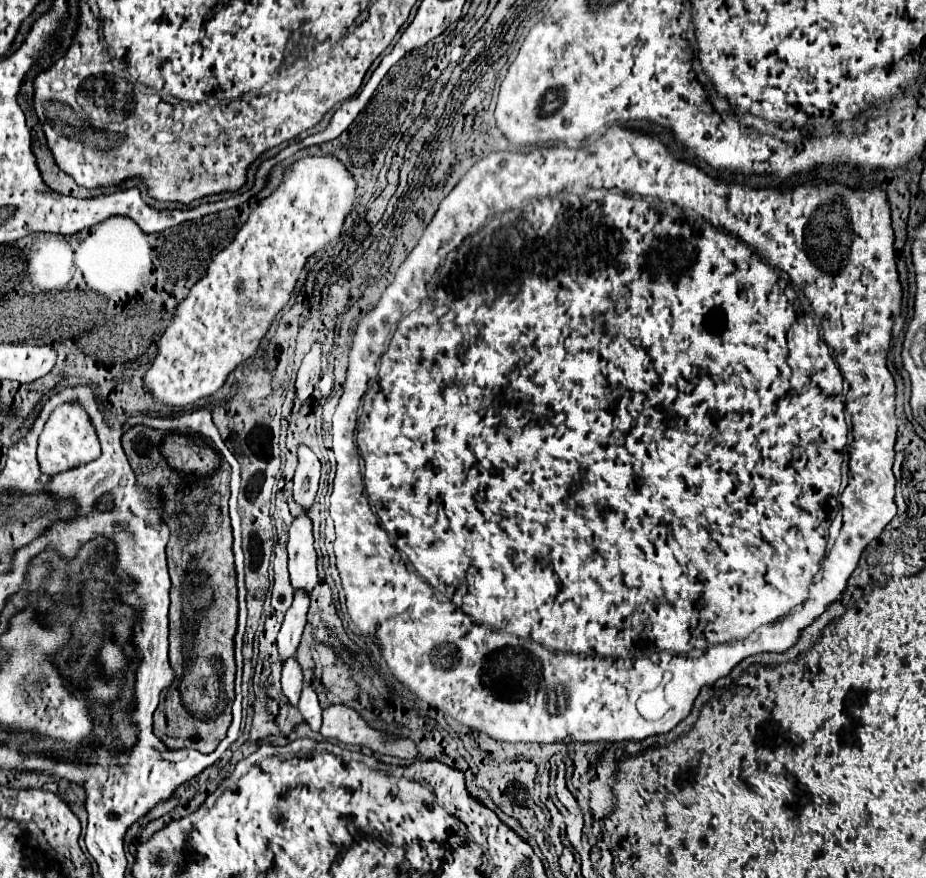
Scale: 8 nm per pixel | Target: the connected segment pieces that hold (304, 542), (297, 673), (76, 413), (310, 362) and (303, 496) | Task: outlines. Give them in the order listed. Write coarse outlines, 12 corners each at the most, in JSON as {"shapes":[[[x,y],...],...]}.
{"shapes":[[[302,513],[290,527],[288,573],[306,595],[318,585],[312,521]],[[296,659],[284,663],[282,693],[296,707],[302,669]],[[84,405],[56,407],[38,439],[42,473],[94,461],[98,435]],[[320,345],[304,357],[294,401],[306,403],[320,377]],[[298,449],[292,497],[306,511],[314,503],[320,461]]]}

